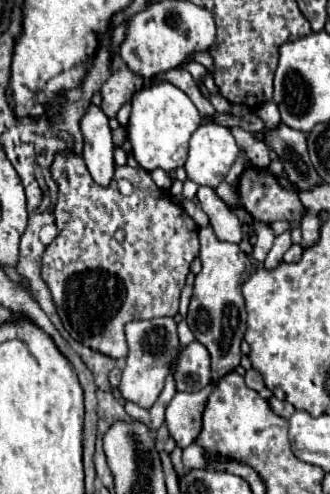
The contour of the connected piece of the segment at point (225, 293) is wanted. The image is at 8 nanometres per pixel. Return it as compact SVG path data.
M213 227L201 229L199 241L201 241L201 255L199 255L201 271L195 275L193 295L185 321L195 339L209 349L213 381L219 381L223 375L231 373L241 359L239 343L245 335L245 319L247 319L241 285L245 281L251 263L249 257L239 249L239 245L217 239Z

